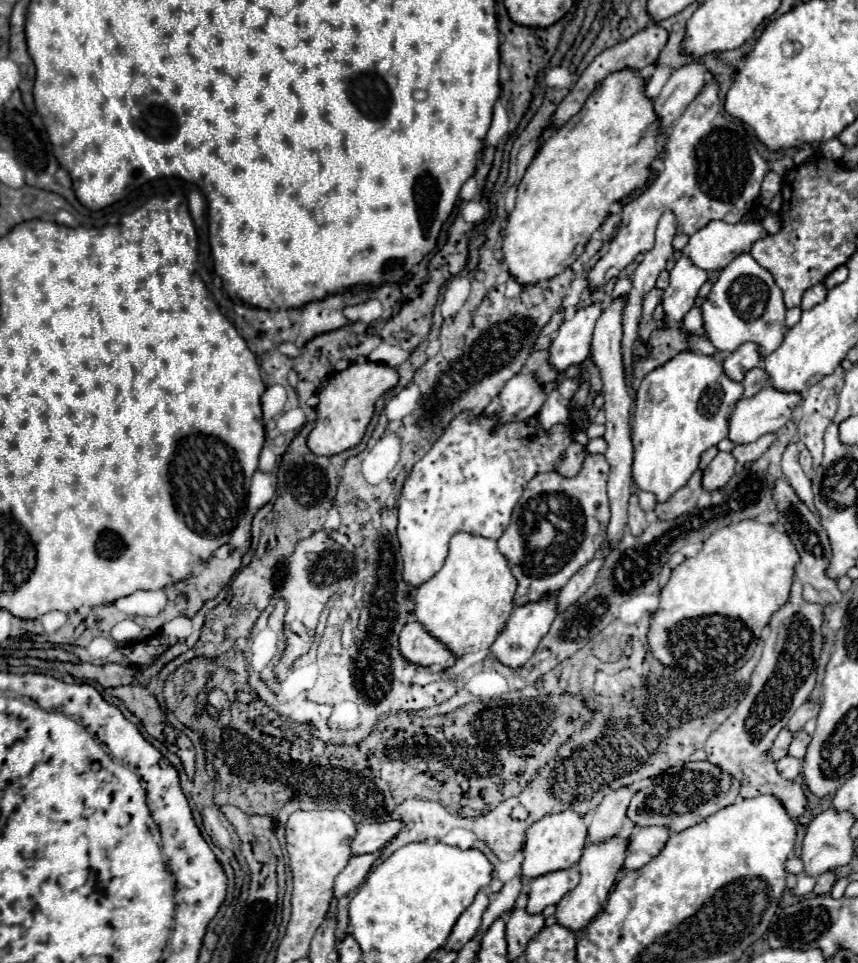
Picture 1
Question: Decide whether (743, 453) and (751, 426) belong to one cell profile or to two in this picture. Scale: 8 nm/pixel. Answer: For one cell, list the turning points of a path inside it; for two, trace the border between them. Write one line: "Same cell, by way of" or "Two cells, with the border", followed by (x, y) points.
Two cells, with the border (736, 445), (752, 443), (752, 441), (756, 441), (756, 439), (759, 439), (760, 437), (762, 437), (762, 435), (775, 433)

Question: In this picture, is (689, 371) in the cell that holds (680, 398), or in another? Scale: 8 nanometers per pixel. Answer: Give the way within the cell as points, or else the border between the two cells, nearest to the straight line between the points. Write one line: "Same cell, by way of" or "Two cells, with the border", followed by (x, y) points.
Same cell, by way of (682, 396)

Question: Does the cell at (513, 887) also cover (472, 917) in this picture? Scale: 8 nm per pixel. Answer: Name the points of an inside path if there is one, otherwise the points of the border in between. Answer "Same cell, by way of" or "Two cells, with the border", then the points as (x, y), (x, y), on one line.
Two cells, with the border (480, 930), (480, 925), (482, 924), (482, 917), (484, 911), (486, 911), (489, 905), (490, 895)

